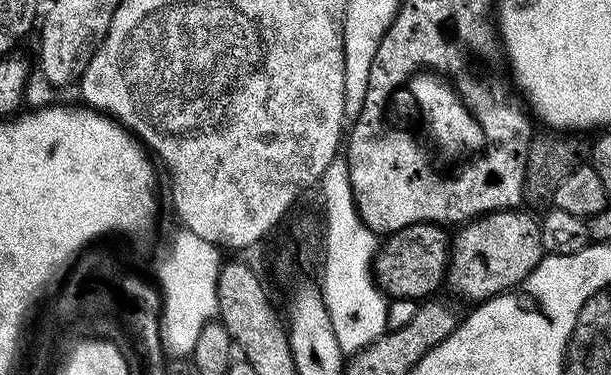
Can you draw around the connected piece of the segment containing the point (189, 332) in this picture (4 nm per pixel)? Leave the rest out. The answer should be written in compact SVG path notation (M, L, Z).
M180 227L171 238L168 254L163 258L162 278L167 320L164 322L165 342L170 357L192 355L201 330L218 315L218 276L223 263L222 251L187 227Z

